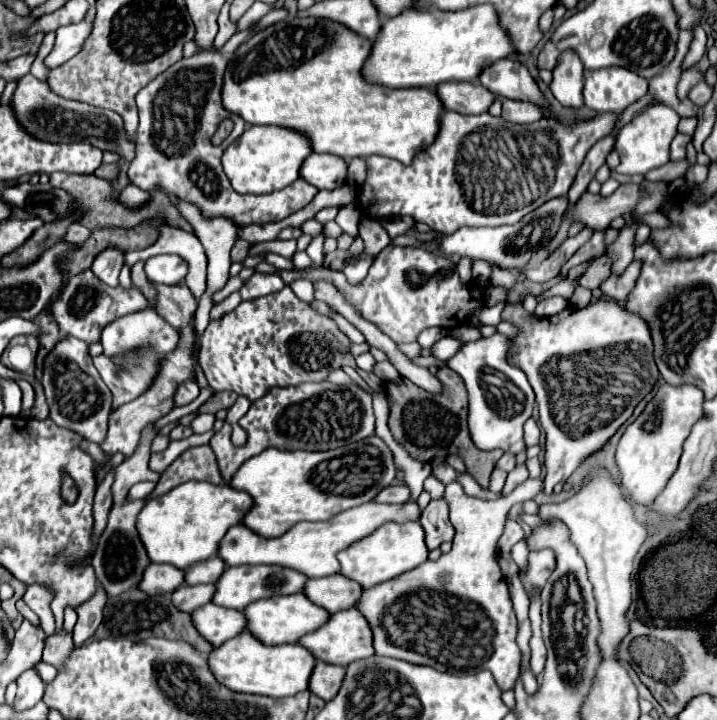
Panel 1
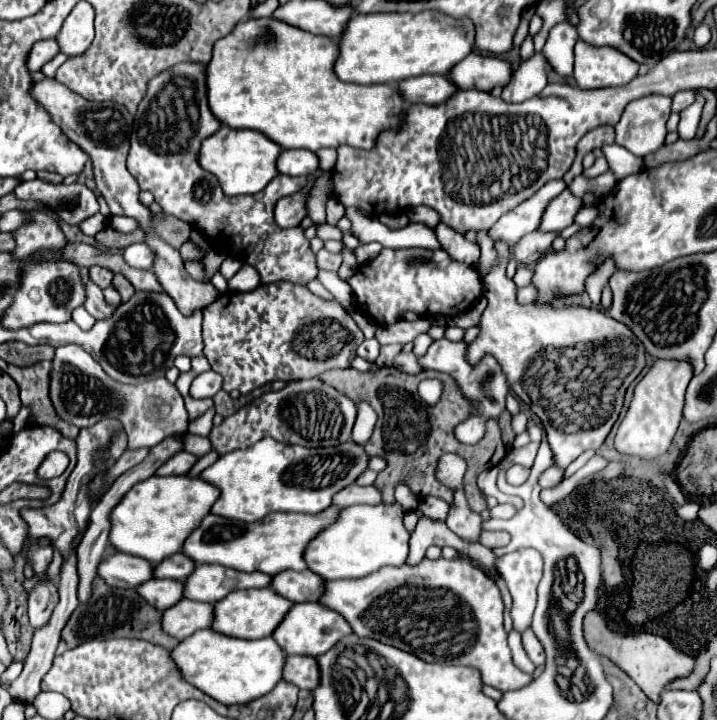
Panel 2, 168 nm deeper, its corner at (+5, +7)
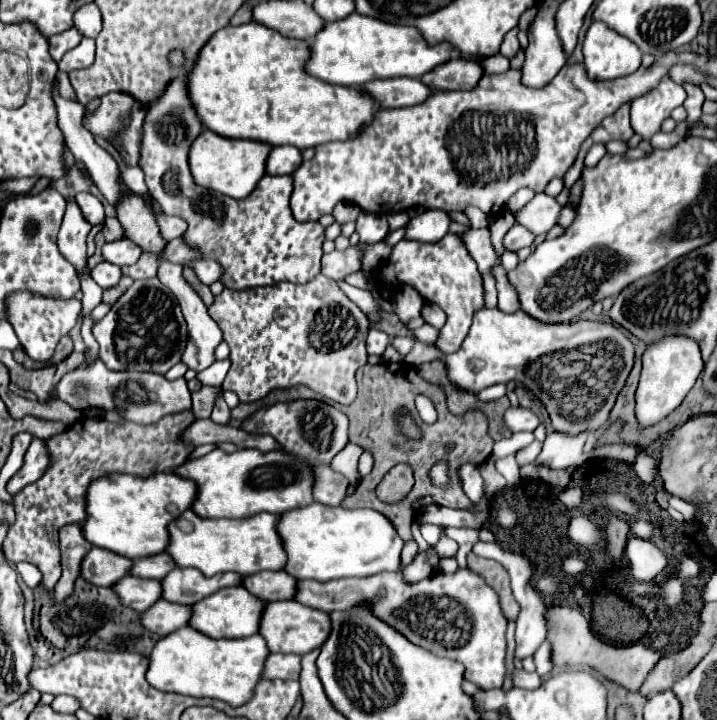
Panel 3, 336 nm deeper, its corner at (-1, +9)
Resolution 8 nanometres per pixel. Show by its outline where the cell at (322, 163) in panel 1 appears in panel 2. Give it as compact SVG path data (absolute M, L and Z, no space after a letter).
M285 149L279 155L277 169L279 169L279 173L285 173L285 175L307 177L309 173L319 171L319 157L307 149Z

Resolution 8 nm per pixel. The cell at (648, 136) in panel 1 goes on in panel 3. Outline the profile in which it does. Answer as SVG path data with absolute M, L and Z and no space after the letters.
M671 79L659 81L659 87L647 91L647 95L641 95L631 103L631 125L635 133L651 139L661 129L661 123L671 115L671 111L683 101L685 89L679 83Z

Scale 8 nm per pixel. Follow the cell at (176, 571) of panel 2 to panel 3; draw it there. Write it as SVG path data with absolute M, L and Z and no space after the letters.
M159 553L159 555L151 555L151 557L133 561L129 575L143 577L143 579L163 579L171 569L175 569L173 559L167 553Z

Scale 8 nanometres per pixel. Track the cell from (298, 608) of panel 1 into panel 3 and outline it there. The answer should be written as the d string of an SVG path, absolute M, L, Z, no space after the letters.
M227 587L201 599L191 607L191 627L199 629L207 637L249 637L259 631L259 619L263 613L263 601L249 595L245 587Z

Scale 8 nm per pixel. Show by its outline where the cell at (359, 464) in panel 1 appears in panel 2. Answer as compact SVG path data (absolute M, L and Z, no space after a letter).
M261 439L249 449L221 455L201 473L201 479L217 485L221 497L211 513L245 523L261 521L269 513L321 513L333 505L333 495L355 483L369 469L371 455L355 441L345 441L329 449L309 449Z

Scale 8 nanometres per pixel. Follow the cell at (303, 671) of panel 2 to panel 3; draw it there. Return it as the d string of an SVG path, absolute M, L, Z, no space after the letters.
M271 653L267 657L263 677L267 679L299 679L301 671L301 657L299 655L285 655L285 653Z

